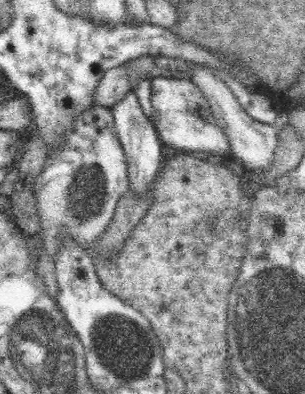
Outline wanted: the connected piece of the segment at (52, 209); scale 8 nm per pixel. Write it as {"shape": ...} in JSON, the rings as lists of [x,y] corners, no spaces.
{"shape":[[[93,106],[88,111],[85,111],[79,118],[75,119],[73,127],[69,129],[69,133],[65,135],[66,143],[64,144],[63,150],[49,150],[48,157],[46,159],[41,173],[37,175],[35,179],[35,185],[33,185],[33,192],[35,192],[35,198],[37,198],[37,214],[39,214],[39,235],[42,241],[39,243],[41,250],[45,251],[50,258],[55,261],[56,253],[61,249],[61,243],[65,237],[71,237],[82,249],[90,252],[95,248],[97,241],[102,237],[106,227],[109,225],[111,218],[114,216],[118,201],[120,197],[129,190],[129,176],[127,173],[127,161],[126,156],[124,155],[125,151],[123,150],[120,139],[118,138],[116,129],[114,128],[114,119],[113,111],[111,108]]]}

